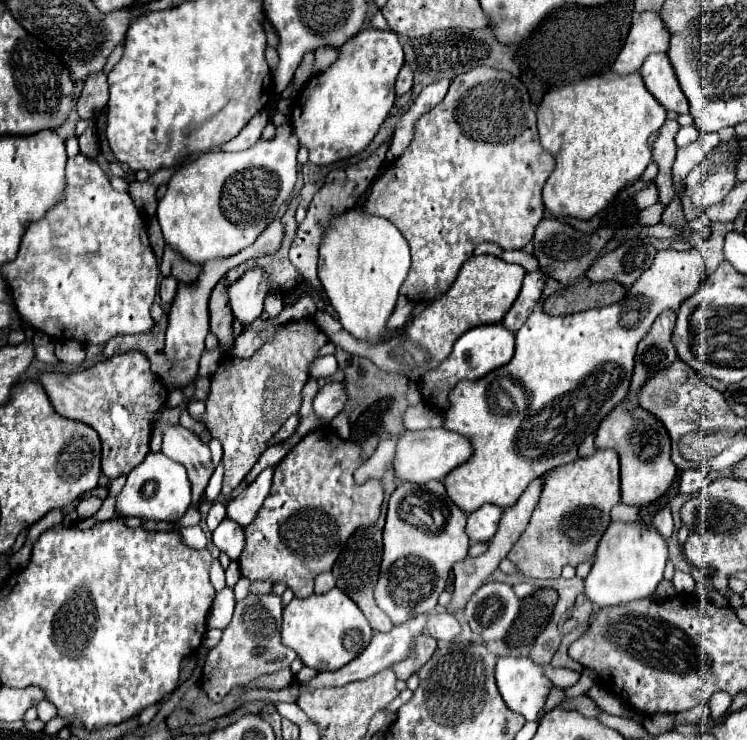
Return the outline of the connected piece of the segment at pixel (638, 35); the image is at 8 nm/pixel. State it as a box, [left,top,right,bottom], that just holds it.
[613,11,669,75]

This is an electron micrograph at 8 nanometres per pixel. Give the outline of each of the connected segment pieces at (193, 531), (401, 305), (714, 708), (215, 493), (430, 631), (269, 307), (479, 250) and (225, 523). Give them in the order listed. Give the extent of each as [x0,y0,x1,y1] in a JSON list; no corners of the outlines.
[[181,525,207,549],[387,295,415,329],[709,691,731,719],[205,463,223,503],[425,611,461,641],[264,292,284,317],[475,243,503,257],[213,517,245,561]]

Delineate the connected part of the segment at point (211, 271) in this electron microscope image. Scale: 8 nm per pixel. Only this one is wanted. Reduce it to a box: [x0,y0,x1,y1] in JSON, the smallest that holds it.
[163,219,283,389]

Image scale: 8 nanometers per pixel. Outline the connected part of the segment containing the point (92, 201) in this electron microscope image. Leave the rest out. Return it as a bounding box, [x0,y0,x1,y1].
[1,153,159,345]

